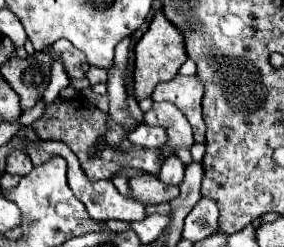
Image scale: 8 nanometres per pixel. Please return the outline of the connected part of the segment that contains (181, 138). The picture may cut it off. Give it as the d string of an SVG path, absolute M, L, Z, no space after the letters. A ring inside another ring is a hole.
M159 102L159 104L153 104L153 108L145 114L145 122L151 124L151 126L161 126L165 128L169 140L163 148L159 148L161 152L161 160L165 160L167 156L175 154L177 148L185 146L185 148L191 148L193 146L193 132L191 132L191 126L187 122L187 118L183 116L183 112L171 104L171 102Z

